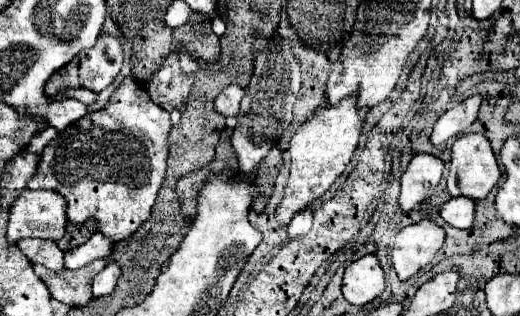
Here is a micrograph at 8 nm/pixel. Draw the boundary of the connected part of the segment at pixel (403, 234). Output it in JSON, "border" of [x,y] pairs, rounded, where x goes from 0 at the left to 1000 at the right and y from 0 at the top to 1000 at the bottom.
{"border":[[[808,696],[804,709],[773,722],[754,791],[754,835],[765,880],[792,880],[804,854],[831,829],[850,772],[854,728],[831,696]]]}

